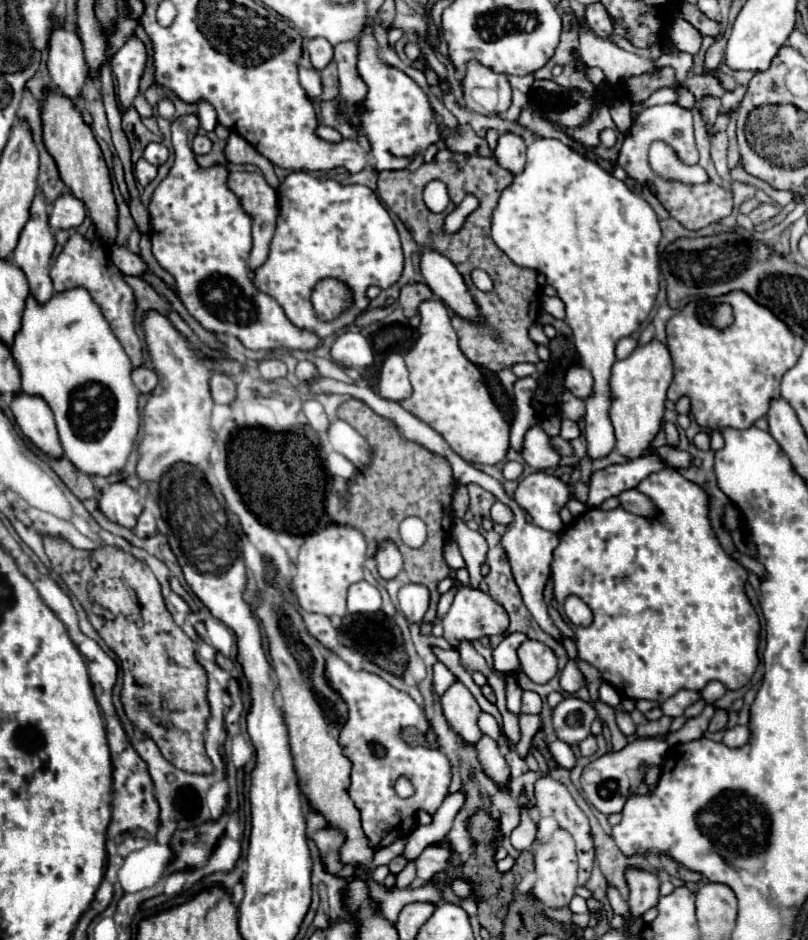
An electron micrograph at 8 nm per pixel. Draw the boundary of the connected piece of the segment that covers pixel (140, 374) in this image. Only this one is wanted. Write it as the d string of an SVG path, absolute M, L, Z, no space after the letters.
M146 366L134 368L134 372L132 372L132 380L134 380L136 388L138 388L142 394L152 392L152 390L156 388L156 384L158 384L158 376L156 376L156 372L150 370L150 368L146 368Z

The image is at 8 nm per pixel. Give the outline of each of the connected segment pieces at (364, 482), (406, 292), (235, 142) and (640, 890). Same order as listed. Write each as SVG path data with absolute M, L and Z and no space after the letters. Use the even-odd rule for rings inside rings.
M352 398L352 400L342 402L340 408L338 408L338 418L348 422L350 426L354 426L368 440L368 444L372 446L372 460L370 460L370 464L366 468L362 468L354 478L348 480L346 494L332 492L326 498L326 512L338 524L360 526L360 530L364 530L364 536L366 536L366 542L368 542L368 552L366 552L368 556L370 556L370 548L376 548L384 540L390 540L390 542L394 542L400 548L400 552L404 556L404 570L406 570L410 582L424 584L430 590L430 608L428 608L428 612L424 616L424 622L432 622L436 618L436 604L438 604L438 598L440 598L440 592L436 590L436 586L438 586L440 580L444 580L450 574L450 568L448 568L448 564L444 562L444 556L442 556L442 548L444 548L444 542L446 542L446 530L452 528L452 508L450 508L450 502L452 502L452 494L456 490L456 482L452 478L452 466L450 466L450 462L446 458L436 456L430 450L426 450L424 446L406 440L398 432L398 428L394 426L392 420L376 414L362 400ZM408 516L418 516L428 526L428 540L424 542L422 548L416 548L416 550L408 548L400 540L398 526Z
M422 282L420 284L408 284L402 288L398 304L404 310L404 316L412 318L412 316L416 316L420 302L430 300L430 298L432 298L432 290L426 284L422 284Z
M236 132L230 134L228 146L224 148L224 154L226 154L226 160L232 162L232 164L246 164L246 162L248 162L248 164L258 166L258 168L262 170L264 178L268 180L268 184L270 184L274 190L278 190L280 180L276 178L274 166L270 164L270 160L266 160L262 154L258 154L240 134L236 134Z
M628 870L626 880L630 886L630 900L628 900L630 916L640 918L646 910L658 904L660 880L656 874L642 872L642 870Z

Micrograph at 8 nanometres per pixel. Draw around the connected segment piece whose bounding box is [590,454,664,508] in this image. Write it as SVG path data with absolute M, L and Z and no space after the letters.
M648 454L628 464L614 464L594 472L590 478L590 508L598 508L606 498L636 488L648 474L662 468L664 464L658 460L658 456Z

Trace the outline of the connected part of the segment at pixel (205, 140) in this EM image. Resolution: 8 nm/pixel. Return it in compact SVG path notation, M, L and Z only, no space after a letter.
M196 136L192 142L192 150L194 154L208 154L212 148L212 142L208 136Z

